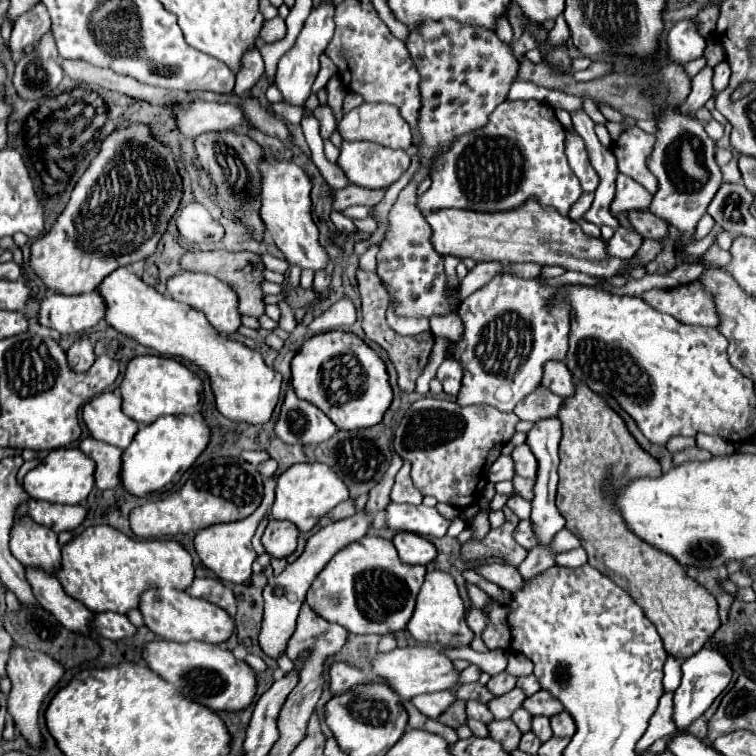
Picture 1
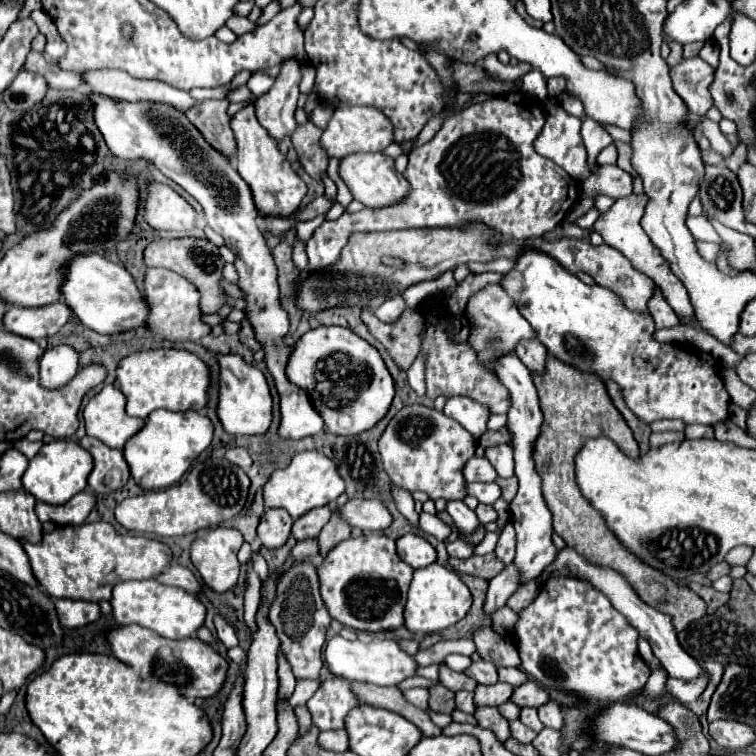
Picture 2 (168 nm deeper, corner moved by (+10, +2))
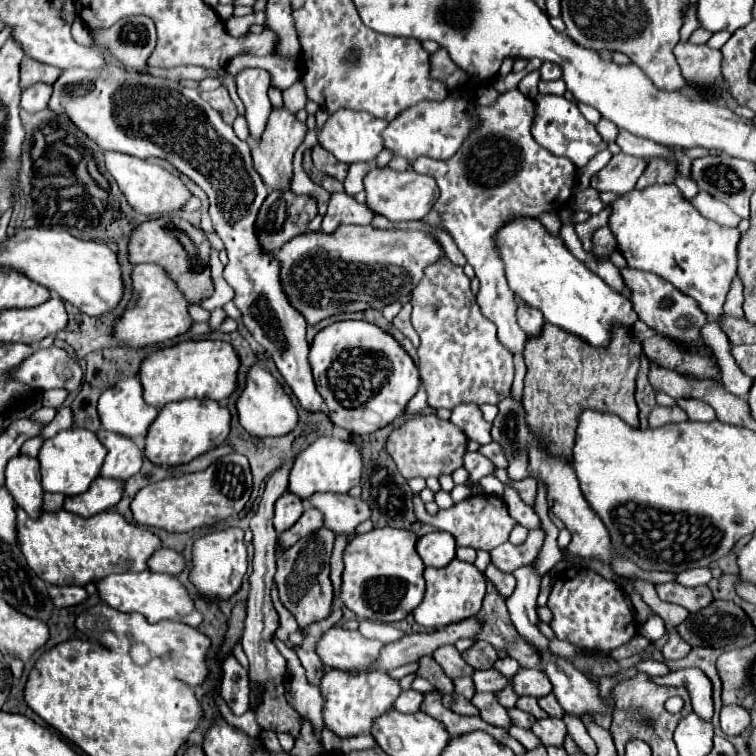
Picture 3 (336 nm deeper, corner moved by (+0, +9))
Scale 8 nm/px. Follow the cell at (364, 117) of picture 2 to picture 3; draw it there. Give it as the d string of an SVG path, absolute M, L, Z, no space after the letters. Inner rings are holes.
M338 109L336 113L332 113L328 117L326 125L318 133L318 143L326 151L330 151L336 159L340 159L342 163L348 163L348 165L350 163L358 163L358 161L372 161L384 149L382 131L386 127L388 127L388 121L386 119L376 119L376 117L368 115L366 111Z

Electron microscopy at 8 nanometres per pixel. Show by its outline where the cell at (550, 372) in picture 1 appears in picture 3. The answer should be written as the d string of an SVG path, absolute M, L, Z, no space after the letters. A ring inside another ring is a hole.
M518 301L518 311L516 313L518 313L518 325L522 327L522 331L528 337L538 337L542 333L544 319L542 319L542 313L538 309L528 307L522 301Z

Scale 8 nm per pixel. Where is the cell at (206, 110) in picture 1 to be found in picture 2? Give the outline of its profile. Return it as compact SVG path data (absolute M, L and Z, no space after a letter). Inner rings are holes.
M94 70L94 72L84 72L82 78L92 92L110 98L166 102L180 110L188 110L196 104L196 100L190 98L190 94L184 90L168 86L166 82L160 80L138 80L124 74L122 70Z

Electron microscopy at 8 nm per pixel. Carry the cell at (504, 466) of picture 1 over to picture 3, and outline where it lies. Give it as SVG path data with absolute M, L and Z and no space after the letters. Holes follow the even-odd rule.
M466 453L464 455L464 467L470 473L470 485L468 487L472 487L472 483L476 485L486 475L492 475L496 469L494 463L488 457L484 457L482 453Z

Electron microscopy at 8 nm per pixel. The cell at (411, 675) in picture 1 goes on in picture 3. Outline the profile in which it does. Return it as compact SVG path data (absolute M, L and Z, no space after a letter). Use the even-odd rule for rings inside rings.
M332 627L322 635L316 651L326 667L342 671L368 671L378 663L382 647L382 641L368 639L360 631Z

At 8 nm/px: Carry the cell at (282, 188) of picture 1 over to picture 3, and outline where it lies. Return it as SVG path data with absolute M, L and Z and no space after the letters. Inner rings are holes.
M246 69L236 77L238 95L246 107L246 121L250 127L250 139L260 141L260 135L266 127L266 121L272 113L272 103L268 99L270 75L262 69Z

